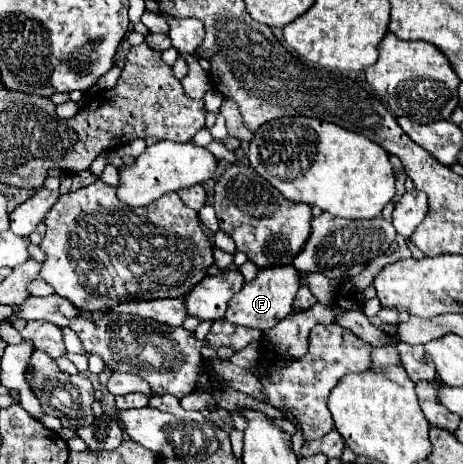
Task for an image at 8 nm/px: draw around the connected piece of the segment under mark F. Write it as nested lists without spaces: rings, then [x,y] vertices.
[[[294,266],[262,268],[258,272],[258,276],[252,282],[244,284],[244,288],[230,300],[228,310],[226,310],[226,320],[236,326],[258,328],[262,332],[270,330],[292,312],[292,300],[294,300],[298,288],[300,288],[298,270]]]

